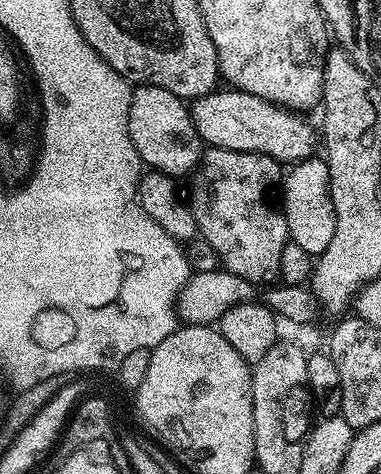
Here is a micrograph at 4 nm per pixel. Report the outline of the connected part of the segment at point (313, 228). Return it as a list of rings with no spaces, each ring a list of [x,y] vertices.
[[[325,157],[303,158],[285,171],[280,183],[280,209],[289,241],[300,244],[304,252],[315,256],[328,248],[332,236],[336,236],[336,212],[330,195],[330,173]]]

